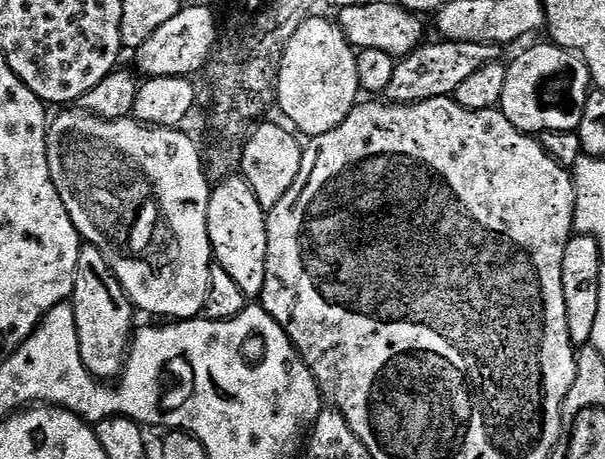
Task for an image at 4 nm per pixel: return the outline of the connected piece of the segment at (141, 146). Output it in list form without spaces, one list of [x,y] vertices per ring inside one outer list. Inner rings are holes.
[[[76,110],[76,112],[63,112],[59,117],[52,119],[47,126],[47,161],[51,176],[58,184],[60,193],[68,205],[79,207],[79,212],[91,223],[95,231],[93,243],[103,252],[105,262],[111,268],[111,273],[119,280],[127,299],[136,309],[148,312],[151,316],[164,316],[167,322],[196,319],[207,307],[207,291],[211,281],[213,257],[211,243],[209,242],[209,198],[211,197],[212,181],[208,179],[204,168],[204,153],[200,145],[195,145],[190,135],[180,132],[178,128],[156,128],[150,124],[140,124],[134,118],[121,120],[100,120],[90,112]]]

